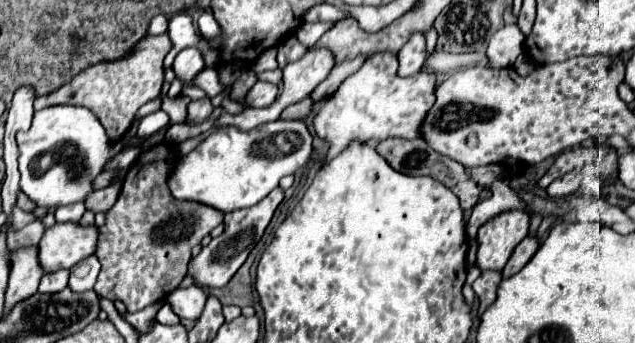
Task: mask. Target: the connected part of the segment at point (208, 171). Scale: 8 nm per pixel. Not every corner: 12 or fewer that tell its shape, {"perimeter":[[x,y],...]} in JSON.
{"perimeter":[[303,121],[221,127],[183,155],[173,197],[253,207],[307,165]]}

